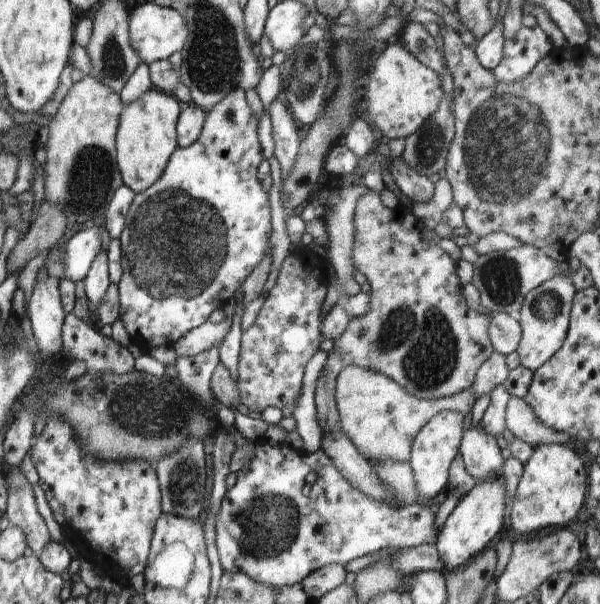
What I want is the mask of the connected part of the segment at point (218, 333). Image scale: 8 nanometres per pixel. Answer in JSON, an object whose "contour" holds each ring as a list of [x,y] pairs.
{"contour":[[[227,317],[215,324],[206,320],[200,326],[190,329],[173,344],[177,358],[190,358],[208,350],[211,346],[219,346],[230,329],[231,321],[231,318]]]}

